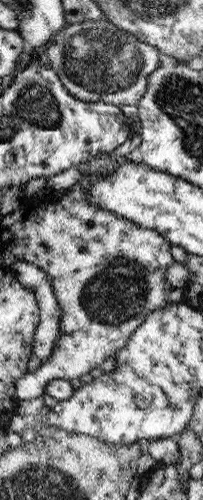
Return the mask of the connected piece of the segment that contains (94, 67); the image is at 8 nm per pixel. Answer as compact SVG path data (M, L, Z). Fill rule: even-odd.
M94 21L68 23L64 31L58 32L44 55L50 60L50 68L58 73L64 87L72 95L85 102L104 102L121 107L137 106L148 90L150 75L161 67L160 52L156 47L138 40L134 34L114 25L104 30L104 23L94 23Z

